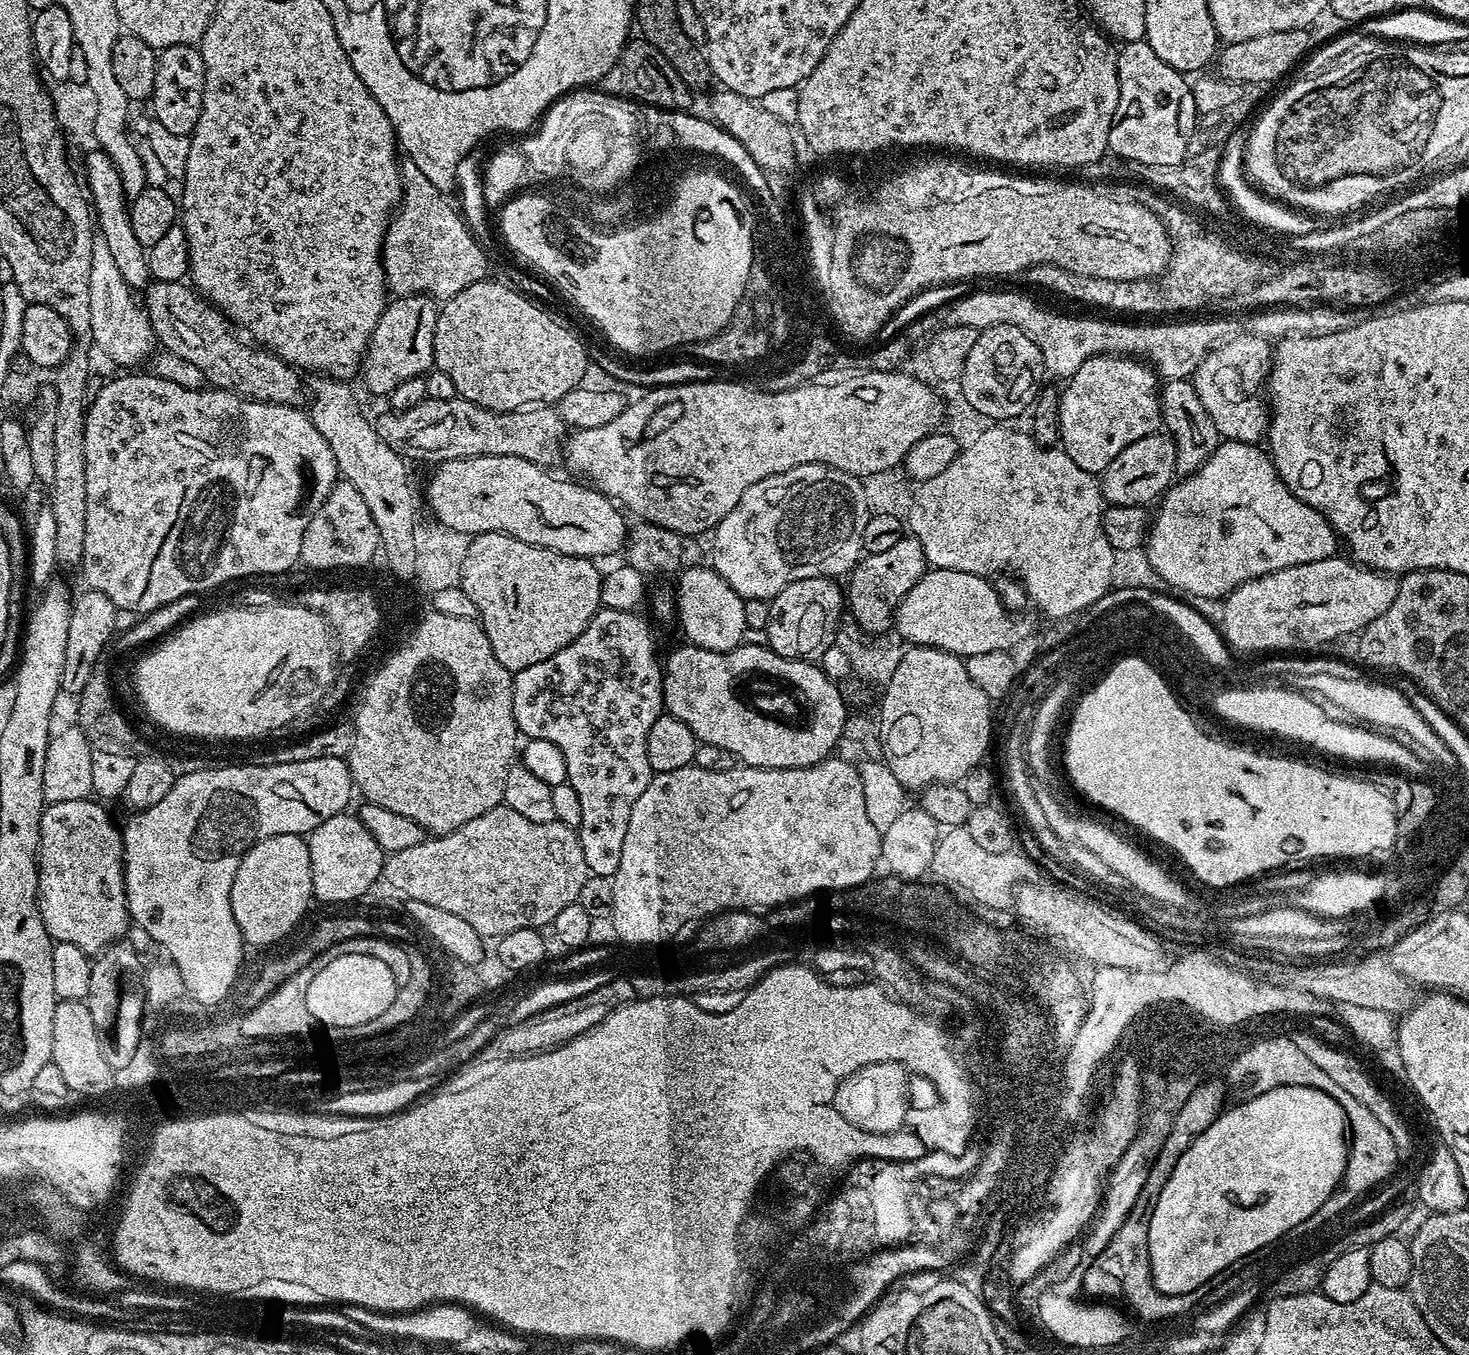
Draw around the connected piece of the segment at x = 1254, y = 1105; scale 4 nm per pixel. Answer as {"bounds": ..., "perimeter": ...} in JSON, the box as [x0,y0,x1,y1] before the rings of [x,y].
{"bounds":[1148,1085,1349,1295],"perimeter":[[[1280,1085],[1276,1089],[1267,1090],[1264,1094],[1258,1094],[1257,1097],[1233,1103],[1232,1106],[1233,1108],[1225,1107],[1215,1117],[1216,1121],[1209,1128],[1207,1125],[1189,1144],[1188,1149],[1178,1158],[1173,1173],[1170,1174],[1170,1178],[1166,1178],[1165,1185],[1154,1197],[1154,1203],[1151,1205],[1148,1217],[1148,1246],[1152,1280],[1157,1289],[1168,1295],[1180,1295],[1193,1291],[1196,1284],[1207,1279],[1218,1268],[1223,1268],[1224,1264],[1228,1264],[1230,1260],[1236,1259],[1240,1253],[1248,1252],[1249,1249],[1256,1248],[1256,1245],[1271,1241],[1273,1236],[1284,1232],[1285,1228],[1296,1224],[1297,1221],[1305,1221],[1310,1216],[1309,1212],[1312,1212],[1320,1201],[1327,1200],[1341,1187],[1349,1152],[1349,1137],[1341,1123],[1340,1109],[1336,1103],[1328,1100],[1327,1096],[1321,1096],[1310,1086]]]}

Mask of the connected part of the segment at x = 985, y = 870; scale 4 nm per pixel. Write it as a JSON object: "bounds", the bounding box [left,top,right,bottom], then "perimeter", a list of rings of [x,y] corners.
{"bounds":[930,827,1037,909],"perimeter":[[[967,827],[949,828],[936,845],[930,872],[945,885],[965,888],[978,903],[985,904],[988,908],[1011,909],[1017,887],[1037,879],[1035,862],[1028,856],[1016,855],[1015,851],[990,854],[990,850],[985,850],[979,842],[970,838]]]}

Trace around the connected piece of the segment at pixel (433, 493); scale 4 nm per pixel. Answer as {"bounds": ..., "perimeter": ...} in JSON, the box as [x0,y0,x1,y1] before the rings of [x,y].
{"bounds":[428,456,626,558],"perimeter":[[[471,456],[461,460],[445,460],[437,463],[432,472],[432,477],[428,480],[428,504],[432,507],[432,512],[437,516],[436,520],[441,525],[452,531],[462,531],[469,537],[480,536],[483,532],[504,532],[508,536],[518,538],[522,542],[530,542],[534,546],[542,546],[554,550],[558,554],[567,556],[587,556],[597,558],[596,556],[612,556],[616,551],[623,549],[626,544],[626,527],[624,528],[625,513],[613,501],[609,500],[604,493],[593,488],[584,482],[577,482],[575,479],[563,480],[560,476],[551,476],[549,469],[542,464],[535,464],[526,458],[517,456]]]}

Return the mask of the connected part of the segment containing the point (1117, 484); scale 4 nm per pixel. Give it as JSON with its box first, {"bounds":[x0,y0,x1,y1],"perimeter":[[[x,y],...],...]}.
{"bounds":[1099,430,1177,508],"perimeter":[[[1157,430],[1138,442],[1130,442],[1106,470],[1099,473],[1100,494],[1108,506],[1134,506],[1144,508],[1155,505],[1160,497],[1172,487],[1177,479],[1176,443],[1167,431]]]}

